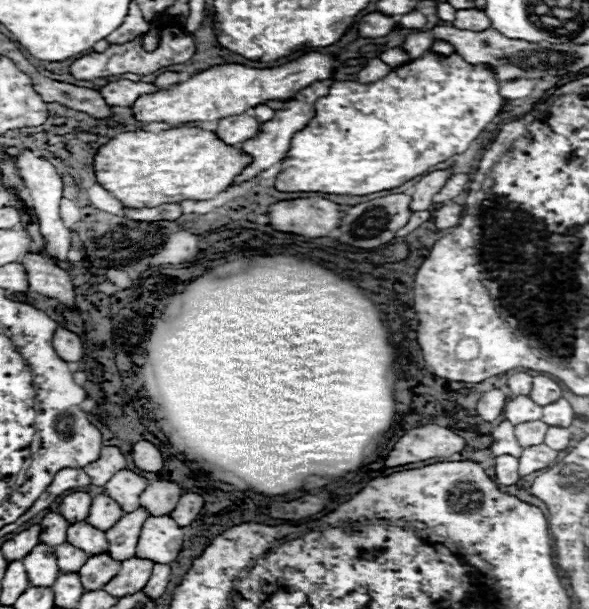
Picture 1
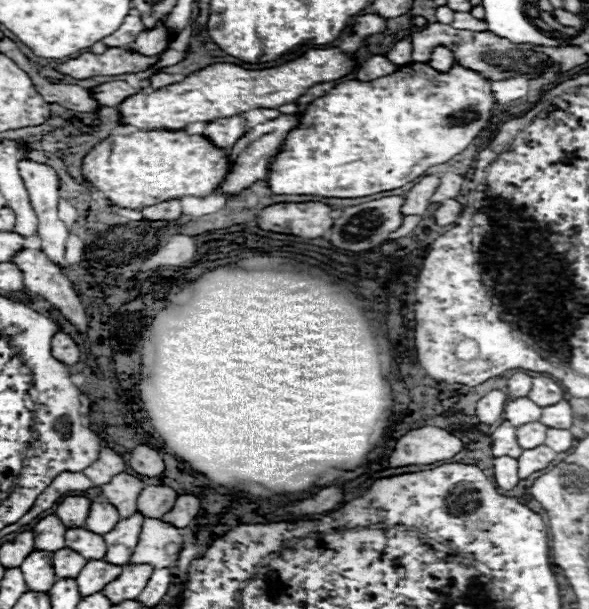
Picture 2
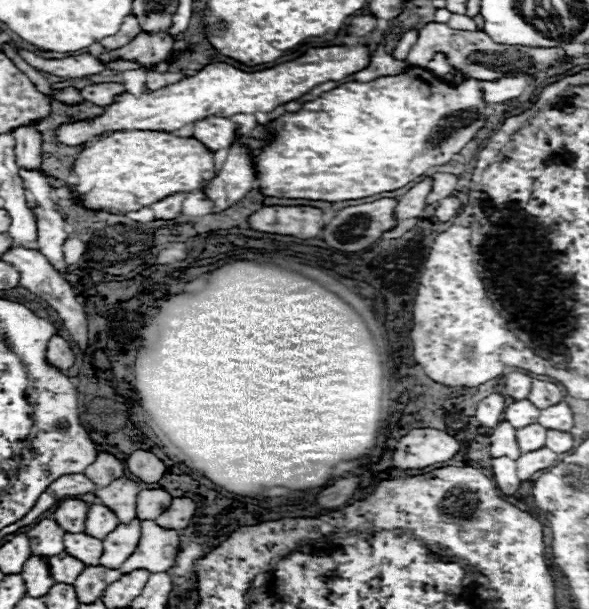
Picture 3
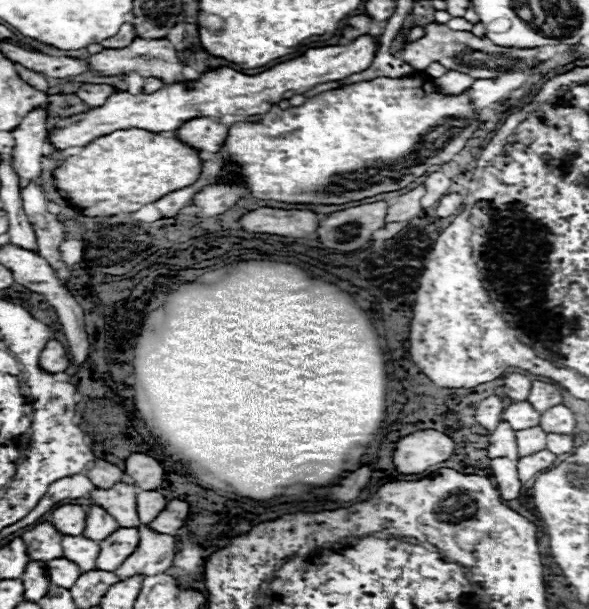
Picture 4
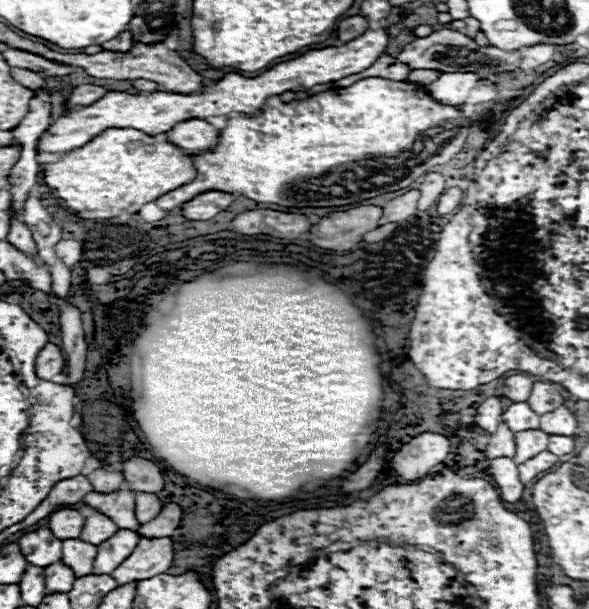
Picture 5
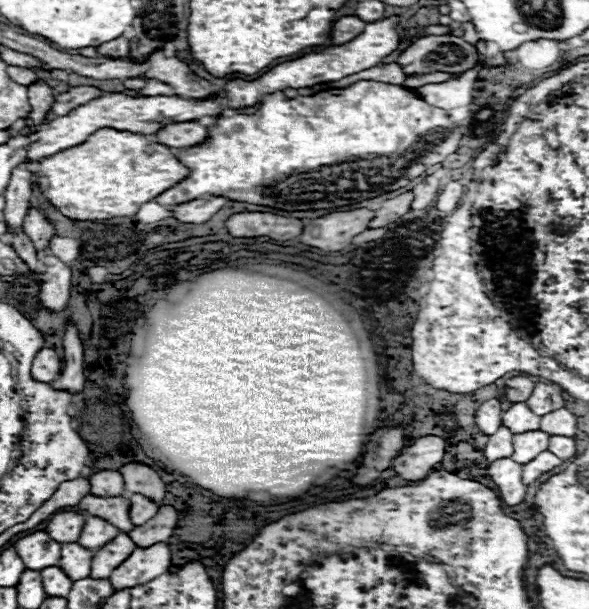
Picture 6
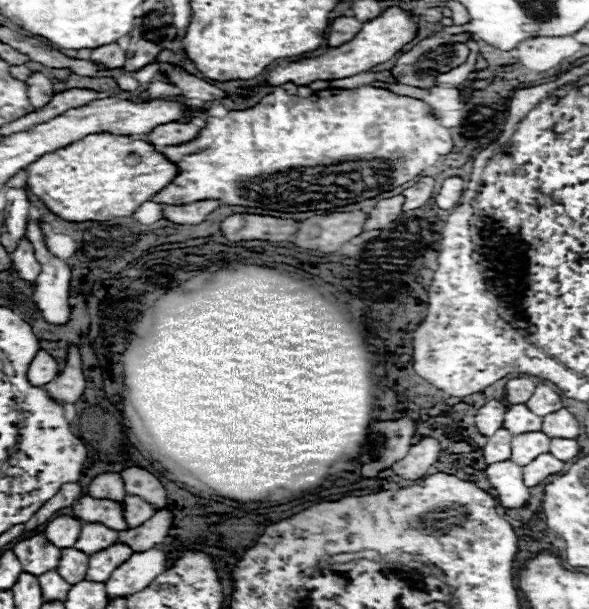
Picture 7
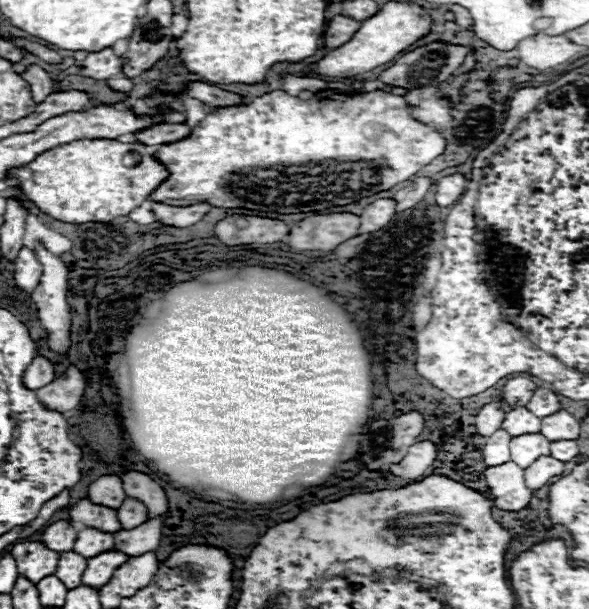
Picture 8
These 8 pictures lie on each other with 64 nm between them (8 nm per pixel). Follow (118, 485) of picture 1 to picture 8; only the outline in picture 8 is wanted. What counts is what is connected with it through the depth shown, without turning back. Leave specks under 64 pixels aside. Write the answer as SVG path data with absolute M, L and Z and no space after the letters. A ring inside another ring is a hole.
M88 498L80 500L72 510L70 510L70 520L72 522L82 522L86 528L96 528L102 532L118 532L122 526L116 518L116 510L92 504Z

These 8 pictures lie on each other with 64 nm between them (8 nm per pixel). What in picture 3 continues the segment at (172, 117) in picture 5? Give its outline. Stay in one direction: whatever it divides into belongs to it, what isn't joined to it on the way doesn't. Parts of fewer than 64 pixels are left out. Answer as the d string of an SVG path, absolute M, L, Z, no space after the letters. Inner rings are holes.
M356 44L356 46L326 46L326 48L310 48L306 54L302 54L296 60L278 64L274 68L262 70L262 72L242 72L230 64L218 62L218 64L210 64L206 68L202 68L196 76L184 78L176 84L164 86L156 92L144 92L140 96L132 96L128 92L120 94L114 98L114 102L110 106L104 108L104 114L90 118L90 120L78 120L78 122L66 122L58 128L58 142L62 142L64 146L80 146L80 144L88 144L92 140L96 140L98 136L102 136L104 132L110 130L158 130L158 132L174 132L190 122L202 120L202 118L210 118L210 116L222 116L228 118L232 114L254 114L254 112L272 112L276 106L286 104L294 98L304 96L308 90L312 90L314 86L328 82L328 80L342 80L354 72L360 72L368 66L370 62L370 52L366 44Z

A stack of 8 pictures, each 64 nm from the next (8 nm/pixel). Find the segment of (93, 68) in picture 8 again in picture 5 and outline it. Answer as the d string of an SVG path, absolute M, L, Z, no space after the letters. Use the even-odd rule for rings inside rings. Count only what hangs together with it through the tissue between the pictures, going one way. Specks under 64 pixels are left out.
M122 32L120 36L112 38L112 42L104 42L102 48L112 50L112 52L128 52L132 48L132 36L130 32Z

